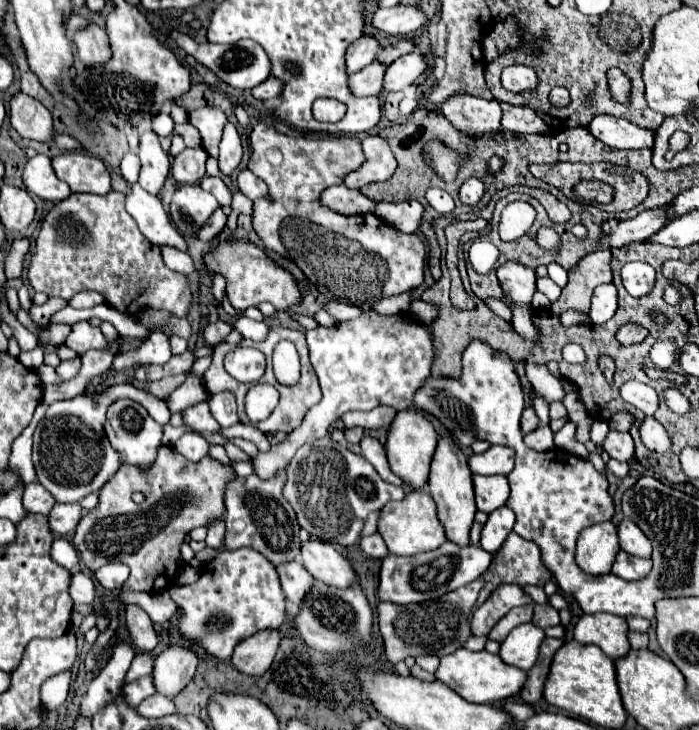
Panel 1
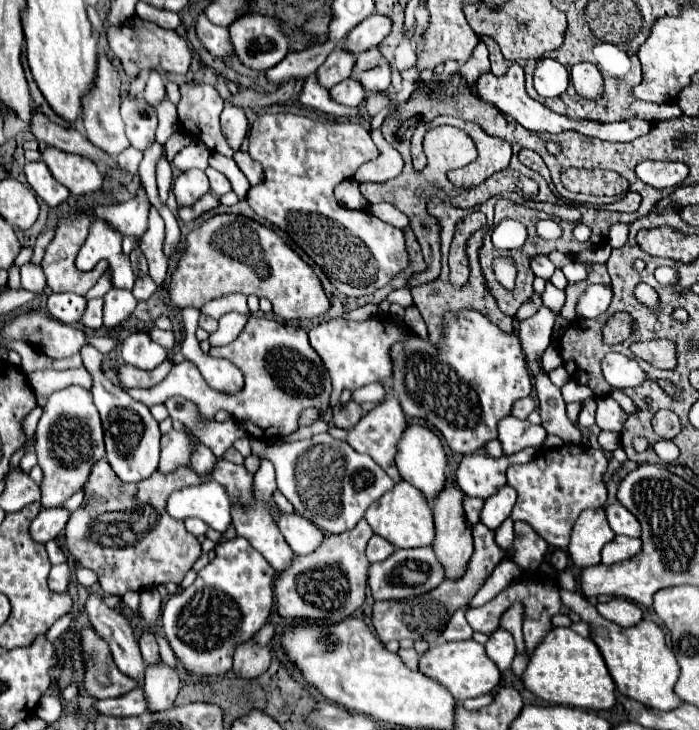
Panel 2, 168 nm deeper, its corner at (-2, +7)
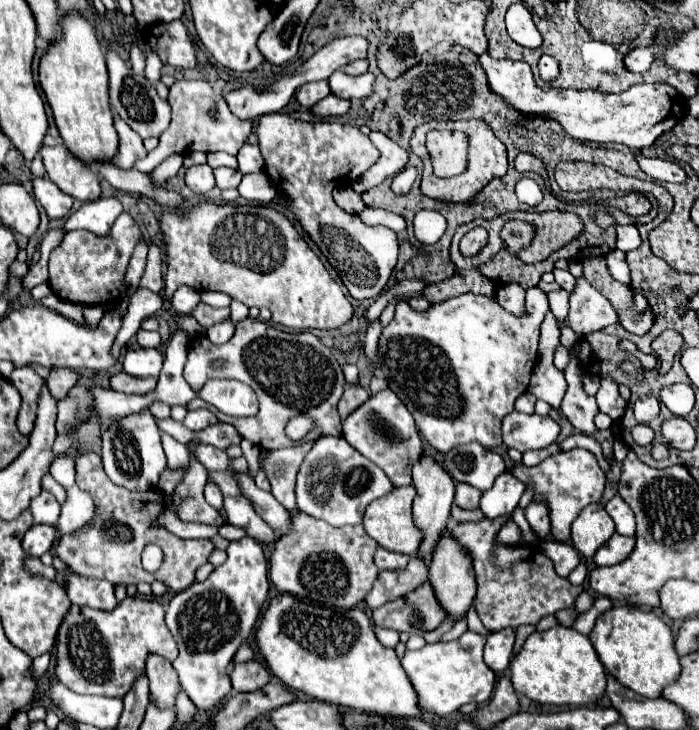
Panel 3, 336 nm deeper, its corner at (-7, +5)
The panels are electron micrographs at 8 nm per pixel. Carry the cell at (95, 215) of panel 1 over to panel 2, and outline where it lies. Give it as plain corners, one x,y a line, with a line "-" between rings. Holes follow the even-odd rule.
70,216
70,218
66,218
66,220
62,220
58,224
56,236
48,244
44,260
42,260
42,268
44,268
44,274
46,274
46,280
48,280
48,288
52,292
74,292
74,294
82,294
84,296
98,282
98,278
102,276
102,272
106,270
106,266
108,266
106,260
100,260
90,272
82,272
74,264
78,250
86,242
88,228
90,228
90,216

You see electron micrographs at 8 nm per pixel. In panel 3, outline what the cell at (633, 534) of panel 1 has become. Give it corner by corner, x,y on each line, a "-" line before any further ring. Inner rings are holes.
615,496
613,500
609,500
605,504
605,510
607,514
613,518
615,522
615,528
617,528
617,534
621,536
635,536
635,514
633,510
623,502
621,496

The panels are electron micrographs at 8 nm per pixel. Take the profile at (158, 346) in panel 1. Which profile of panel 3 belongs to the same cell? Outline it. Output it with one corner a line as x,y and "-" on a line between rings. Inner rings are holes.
137,348
133,352
129,350
123,360
125,372
137,378
147,378
147,376
157,378
161,366
163,366
163,354
157,348

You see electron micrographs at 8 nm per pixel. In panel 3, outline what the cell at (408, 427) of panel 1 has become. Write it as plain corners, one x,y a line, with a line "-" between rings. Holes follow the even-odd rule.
423,454
413,464
413,486
417,488
417,496
413,500
413,516
415,516
415,524
425,534
423,546
419,548
419,554
427,556
433,550
433,546
437,544
439,536
443,534
443,530
447,528
451,504
453,504
453,498
455,498
455,480
449,476
449,472
433,456
425,456

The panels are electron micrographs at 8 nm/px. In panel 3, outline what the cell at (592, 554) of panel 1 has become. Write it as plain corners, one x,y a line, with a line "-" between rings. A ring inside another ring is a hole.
589,504
581,510
579,518
571,526
571,540
575,550
591,560
595,552
615,534
615,524
605,512
603,504

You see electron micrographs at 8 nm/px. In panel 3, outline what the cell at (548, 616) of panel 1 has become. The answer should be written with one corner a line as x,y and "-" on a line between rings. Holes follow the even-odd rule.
483,520
483,524
453,524
453,536
465,544
473,554
473,568
477,574
477,614
489,632
521,624
537,624
543,616
557,610
573,610
581,586
573,586
567,578
557,576
551,560
539,546
495,546
495,534
507,520
-
511,570
511,572
509,572
-
505,572
511,576
505,578

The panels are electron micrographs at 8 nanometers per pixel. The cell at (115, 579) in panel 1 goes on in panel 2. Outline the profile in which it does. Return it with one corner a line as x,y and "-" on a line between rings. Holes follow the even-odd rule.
76,568
74,576
76,576
76,582
80,582
82,586
92,586
92,584
98,582
96,572
92,572
92,570
88,570
88,568

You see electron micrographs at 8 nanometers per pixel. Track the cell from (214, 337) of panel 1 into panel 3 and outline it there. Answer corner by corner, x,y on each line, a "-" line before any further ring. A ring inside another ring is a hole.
201,302
199,308
195,308
193,316
207,330
207,328
211,328
211,326
227,320
229,318
229,308
211,308
211,306
207,306
207,304

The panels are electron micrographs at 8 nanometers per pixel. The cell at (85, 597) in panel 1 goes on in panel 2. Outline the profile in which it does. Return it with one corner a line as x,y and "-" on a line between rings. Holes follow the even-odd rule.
60,564
60,566
52,566
50,570
50,576
48,576
48,584
50,584
50,590
56,590
56,592
64,592
68,588
68,582
72,578
72,572
68,568
68,564

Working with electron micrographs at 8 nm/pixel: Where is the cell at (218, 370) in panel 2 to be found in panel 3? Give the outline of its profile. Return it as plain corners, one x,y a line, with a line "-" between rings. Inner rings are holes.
179,288
171,300
175,312
181,316
191,316
193,310
199,306
199,302
201,302
201,296
193,288

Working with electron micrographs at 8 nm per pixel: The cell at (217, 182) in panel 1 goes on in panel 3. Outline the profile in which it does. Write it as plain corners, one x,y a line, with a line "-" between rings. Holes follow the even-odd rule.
215,168
213,172
215,172
217,186
221,190
225,190
225,188
237,188
239,182
241,182
241,178
243,178
243,174
239,170
231,170
231,168

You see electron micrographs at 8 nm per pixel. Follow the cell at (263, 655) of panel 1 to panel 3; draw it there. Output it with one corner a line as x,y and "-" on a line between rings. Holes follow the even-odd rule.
259,660
239,662
239,664
235,664
235,668
231,672
231,684
233,684
235,692
259,690
269,682
269,678
271,678
269,668

